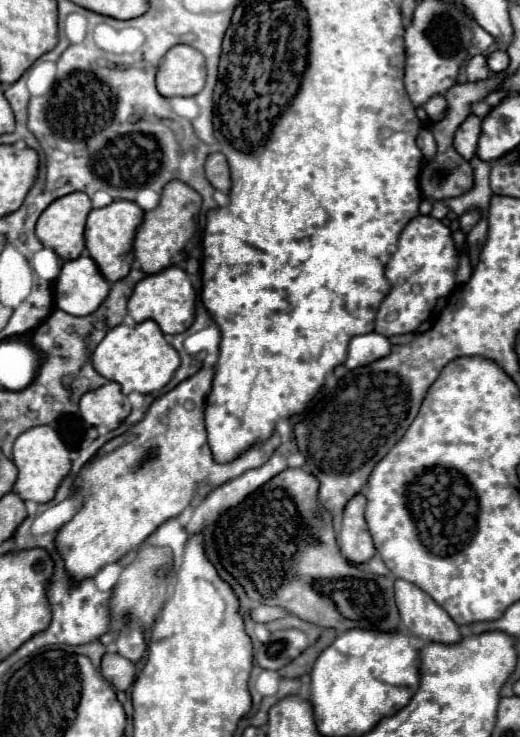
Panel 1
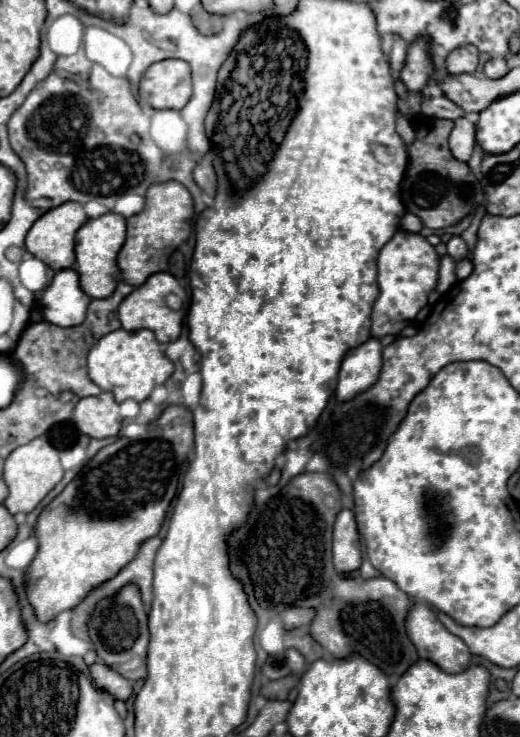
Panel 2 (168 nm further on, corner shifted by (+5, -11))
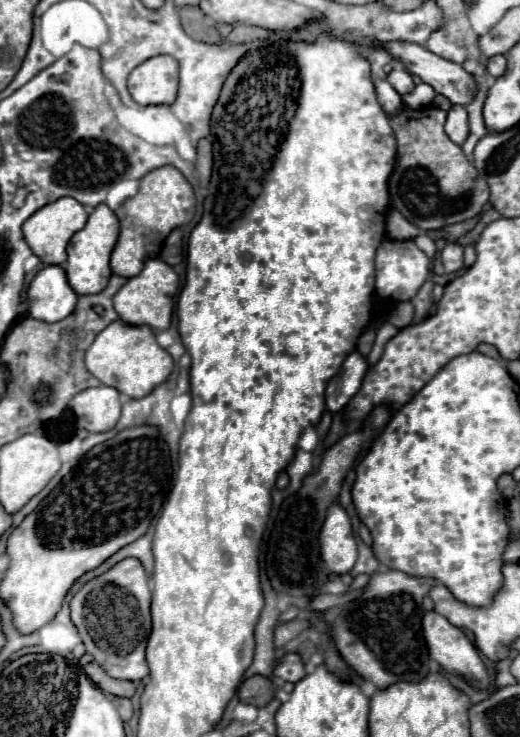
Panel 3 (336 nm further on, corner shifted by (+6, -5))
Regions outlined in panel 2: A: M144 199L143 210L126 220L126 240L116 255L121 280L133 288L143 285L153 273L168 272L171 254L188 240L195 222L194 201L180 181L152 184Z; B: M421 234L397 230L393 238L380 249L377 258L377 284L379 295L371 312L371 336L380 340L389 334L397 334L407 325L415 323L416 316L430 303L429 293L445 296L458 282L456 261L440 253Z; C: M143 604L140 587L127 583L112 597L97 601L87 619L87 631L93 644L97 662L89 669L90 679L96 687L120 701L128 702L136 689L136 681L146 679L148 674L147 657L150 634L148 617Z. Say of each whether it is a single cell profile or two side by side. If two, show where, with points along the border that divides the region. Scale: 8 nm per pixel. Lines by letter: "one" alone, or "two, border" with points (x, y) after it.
A: one
B: two, border (441, 255), (438, 274), (435, 292)
C: two, border (97, 661), (101, 661), (134, 683)

